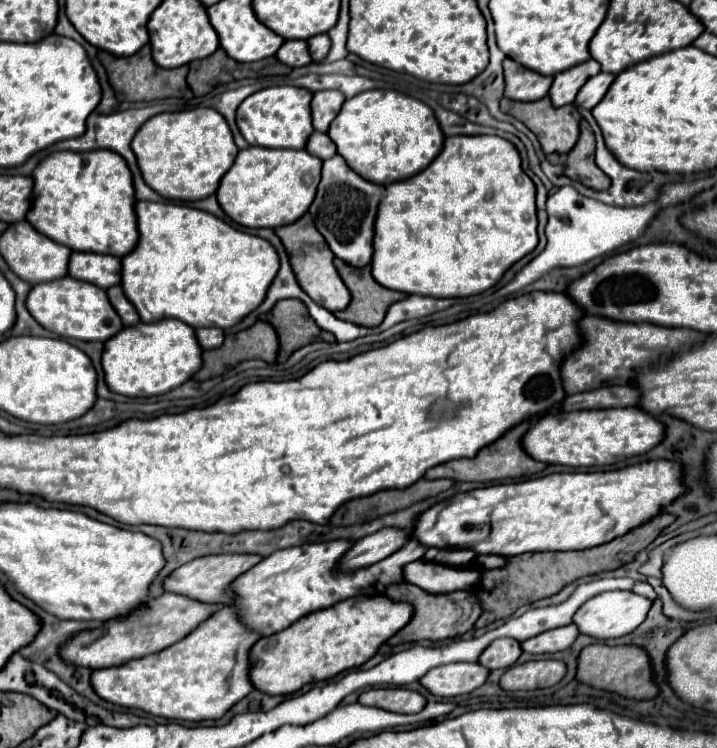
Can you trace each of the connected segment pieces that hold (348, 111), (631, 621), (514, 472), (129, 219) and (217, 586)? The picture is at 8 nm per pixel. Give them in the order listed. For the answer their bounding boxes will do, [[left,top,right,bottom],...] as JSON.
[[327,90,443,186],[573,590,651,640],[423,422,545,482],[27,150,137,258],[165,554,263,604]]

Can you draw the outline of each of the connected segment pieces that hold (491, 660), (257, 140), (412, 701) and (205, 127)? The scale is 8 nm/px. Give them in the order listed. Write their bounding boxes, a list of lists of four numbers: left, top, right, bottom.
[[479,638,521,670],[237,86,313,148],[357,688,427,714],[131,108,239,202]]

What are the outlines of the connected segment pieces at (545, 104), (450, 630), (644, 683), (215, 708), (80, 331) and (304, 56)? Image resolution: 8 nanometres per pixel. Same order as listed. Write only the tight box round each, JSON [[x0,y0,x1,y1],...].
[[501,96,581,154],[385,582,481,646],[577,644,659,700],[93,606,261,722],[27,278,123,342],[277,40,311,68]]

